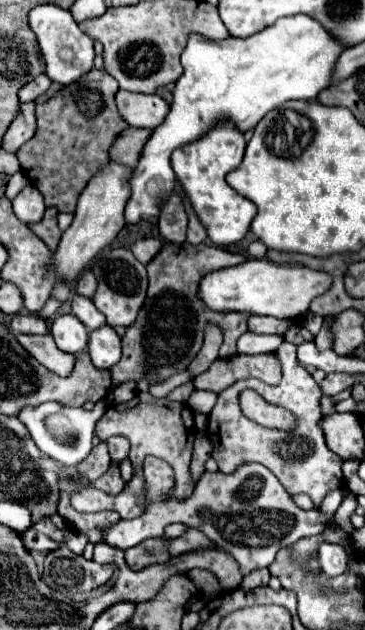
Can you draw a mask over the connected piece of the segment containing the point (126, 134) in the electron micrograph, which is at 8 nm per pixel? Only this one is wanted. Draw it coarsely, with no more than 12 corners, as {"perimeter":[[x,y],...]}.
{"perimeter":[[123,130],[111,146],[113,162],[133,168],[151,130]]}

